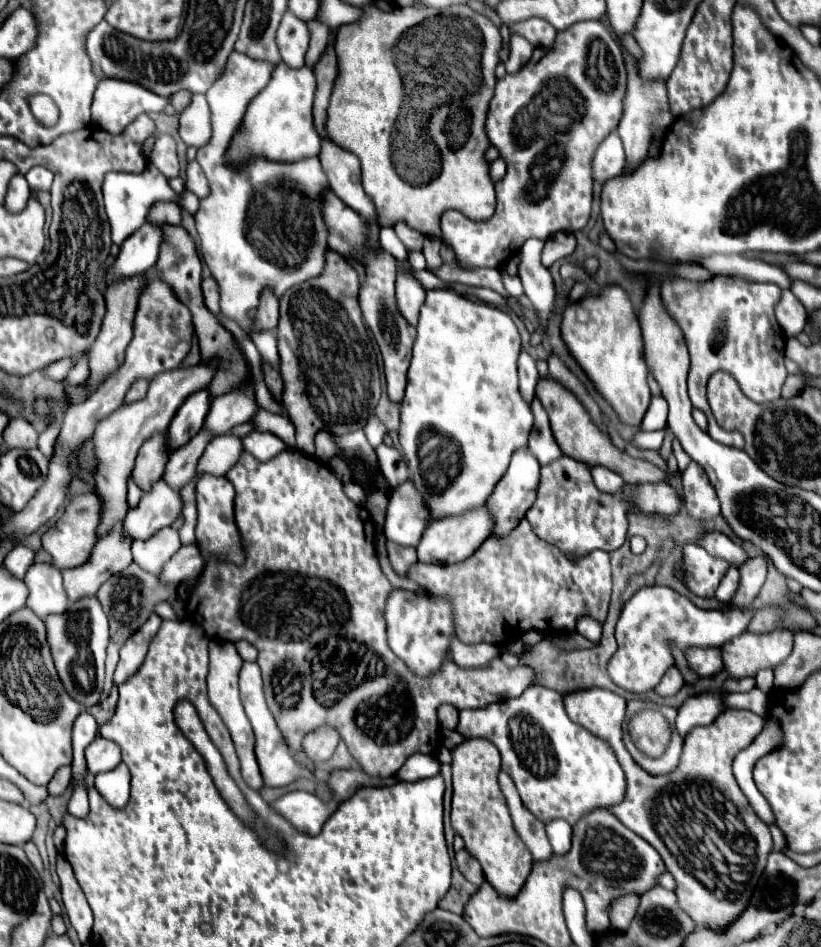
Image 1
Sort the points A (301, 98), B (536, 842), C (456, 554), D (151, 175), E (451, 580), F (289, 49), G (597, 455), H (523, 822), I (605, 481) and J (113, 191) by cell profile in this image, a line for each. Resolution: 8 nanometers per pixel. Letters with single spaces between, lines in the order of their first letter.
A
B H
C
D J
E
F
G
I

